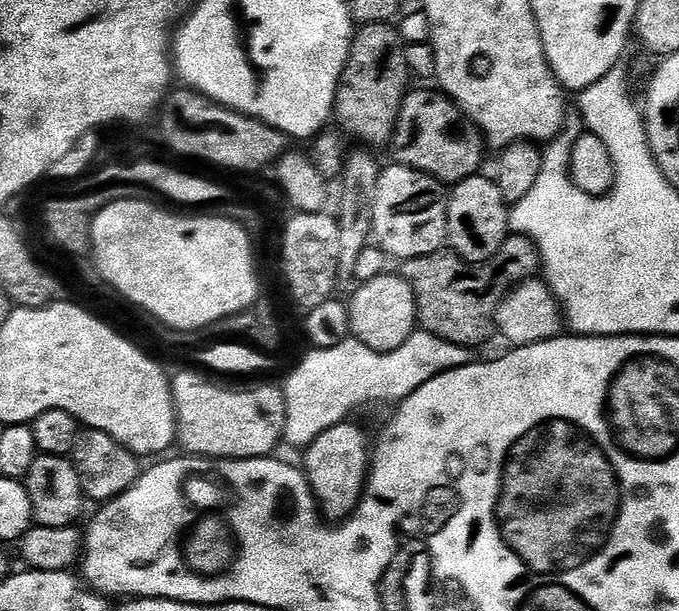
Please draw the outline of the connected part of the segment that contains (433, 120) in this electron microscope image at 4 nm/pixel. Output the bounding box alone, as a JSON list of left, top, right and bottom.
[390,91,486,186]

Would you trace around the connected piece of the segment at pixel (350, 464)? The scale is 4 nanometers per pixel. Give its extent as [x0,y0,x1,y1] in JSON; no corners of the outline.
[303,420,372,522]

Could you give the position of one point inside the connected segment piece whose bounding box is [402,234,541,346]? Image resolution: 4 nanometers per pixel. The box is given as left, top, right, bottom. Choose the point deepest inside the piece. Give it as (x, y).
(457, 301)

